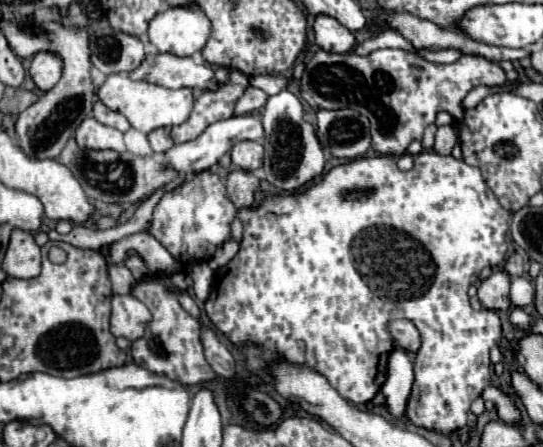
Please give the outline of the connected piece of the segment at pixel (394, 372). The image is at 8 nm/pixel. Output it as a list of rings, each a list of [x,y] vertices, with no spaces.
[[[397,347],[389,355],[387,365],[387,379],[381,387],[385,397],[385,407],[393,417],[403,417],[407,399],[411,395],[411,385],[414,382],[413,363],[409,361],[409,354]]]

